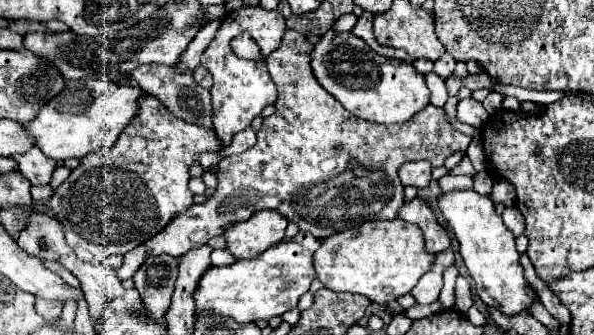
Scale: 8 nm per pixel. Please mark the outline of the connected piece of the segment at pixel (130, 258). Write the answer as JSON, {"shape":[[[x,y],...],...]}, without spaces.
{"shape":[[[294,30],[284,32],[280,46],[270,56],[266,56],[268,72],[274,84],[278,86],[278,100],[276,100],[276,112],[264,118],[262,128],[258,130],[258,142],[246,152],[238,156],[228,156],[218,164],[220,170],[216,174],[218,188],[212,198],[208,198],[204,204],[192,204],[186,212],[174,216],[174,220],[170,220],[170,224],[166,224],[162,232],[158,232],[154,238],[128,252],[124,256],[122,268],[118,270],[120,280],[132,278],[146,256],[150,254],[182,256],[192,248],[204,246],[208,238],[220,236],[226,224],[246,220],[254,212],[264,208],[278,210],[290,222],[298,224],[302,232],[310,232],[314,238],[328,238],[336,232],[354,228],[368,220],[392,220],[398,216],[398,210],[404,204],[404,188],[400,186],[398,180],[398,168],[402,164],[410,160],[428,160],[432,162],[432,166],[442,166],[450,154],[464,152],[468,148],[470,136],[454,130],[446,120],[444,110],[432,104],[428,104],[408,122],[392,124],[392,126],[374,124],[346,112],[346,108],[342,108],[342,104],[338,104],[314,80],[308,58],[310,50],[312,44],[300,32]]]}

